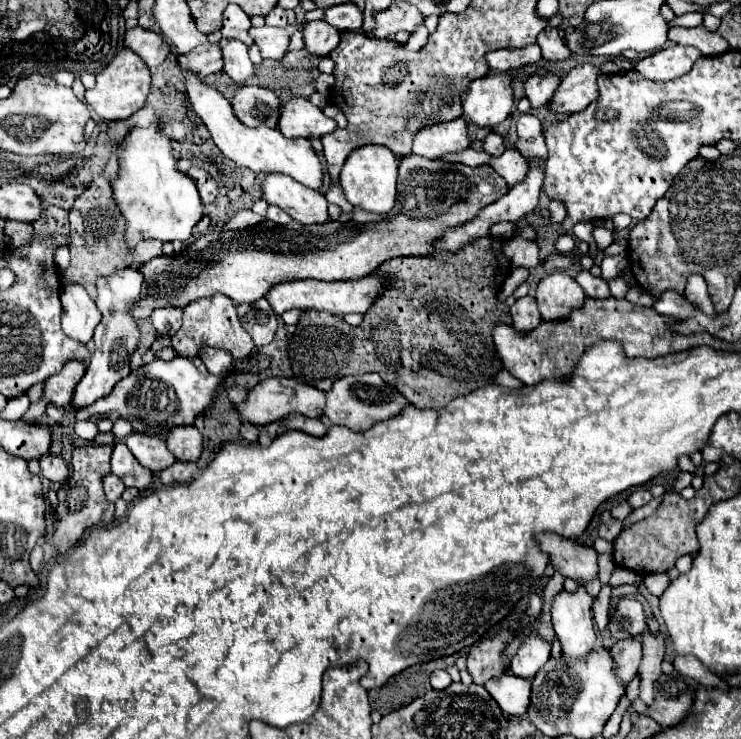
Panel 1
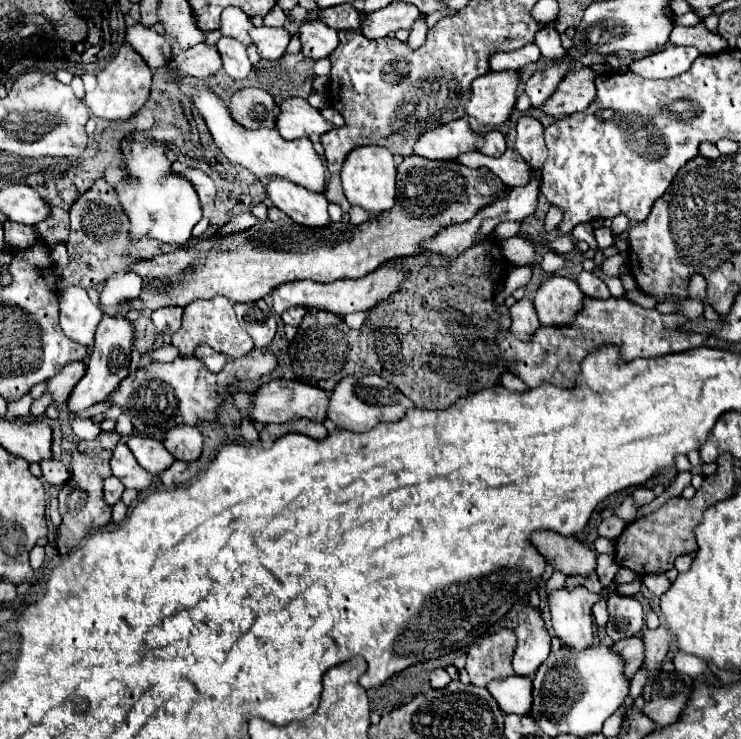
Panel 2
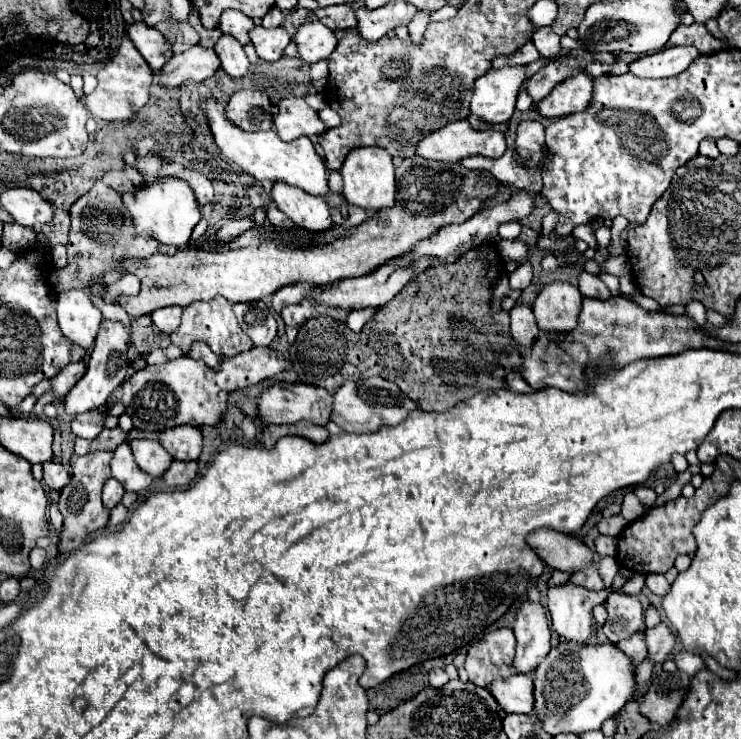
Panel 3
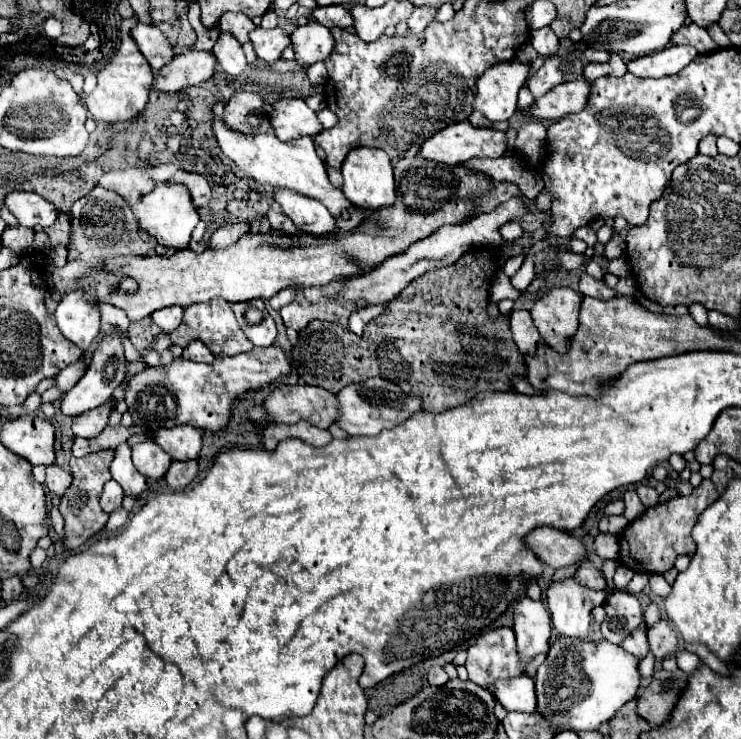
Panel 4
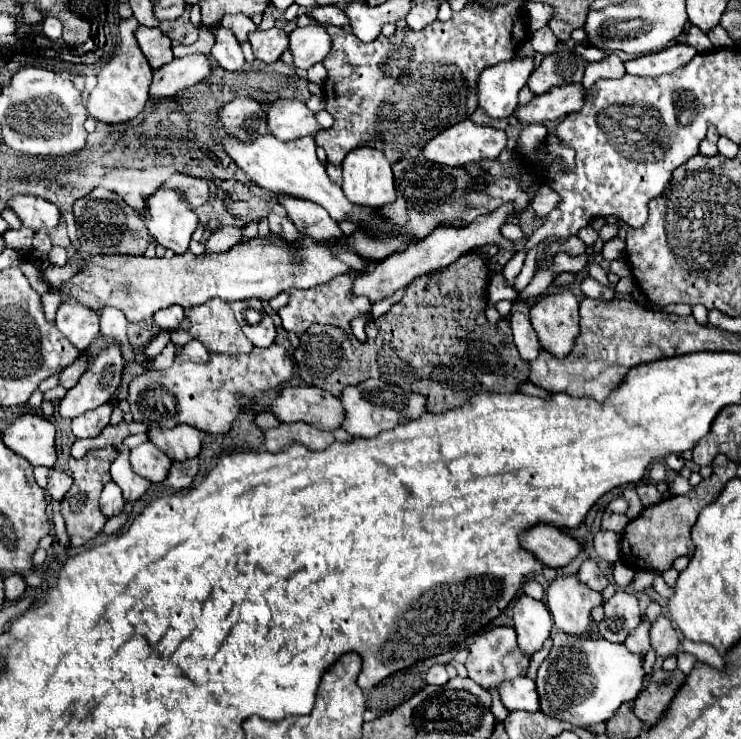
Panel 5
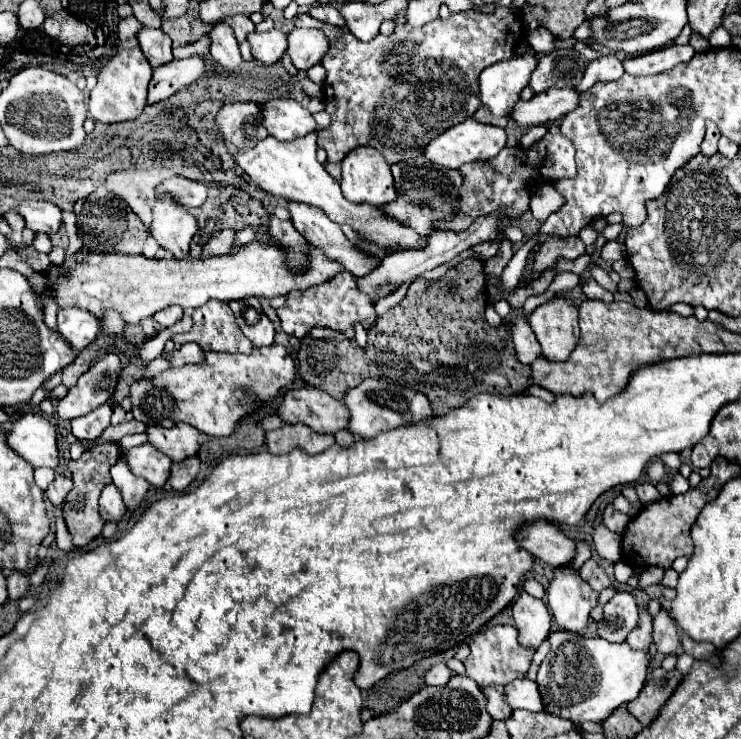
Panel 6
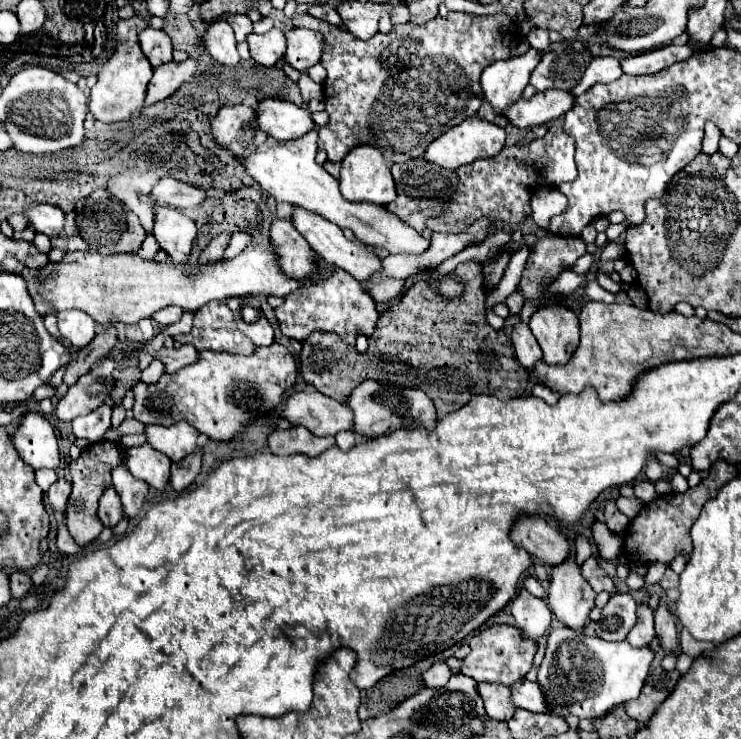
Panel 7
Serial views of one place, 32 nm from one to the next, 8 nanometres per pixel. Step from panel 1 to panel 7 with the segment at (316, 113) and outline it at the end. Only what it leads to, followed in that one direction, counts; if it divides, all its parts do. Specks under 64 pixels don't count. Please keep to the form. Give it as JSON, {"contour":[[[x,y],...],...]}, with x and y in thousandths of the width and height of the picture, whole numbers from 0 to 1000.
{"contour":[[[354,135],[345,143],[348,173],[372,189],[397,189],[424,173],[416,149],[383,138],[383,135]]]}

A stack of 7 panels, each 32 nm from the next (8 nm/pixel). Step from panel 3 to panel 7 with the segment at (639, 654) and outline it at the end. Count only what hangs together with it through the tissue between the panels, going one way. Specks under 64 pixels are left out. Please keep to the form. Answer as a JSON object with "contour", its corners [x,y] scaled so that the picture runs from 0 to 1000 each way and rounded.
{"contour":[[[861,817],[858,847],[848,855],[848,869],[853,874],[874,874],[883,863],[883,825],[874,817]]]}

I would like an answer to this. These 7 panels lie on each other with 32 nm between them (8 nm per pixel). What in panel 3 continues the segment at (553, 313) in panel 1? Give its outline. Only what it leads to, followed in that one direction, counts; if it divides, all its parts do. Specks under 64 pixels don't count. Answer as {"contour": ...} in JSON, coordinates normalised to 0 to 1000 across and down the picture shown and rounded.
{"contour":[[[745,382],[734,387],[718,414],[729,449],[758,455],[777,444],[785,414],[785,398],[767,382]]]}

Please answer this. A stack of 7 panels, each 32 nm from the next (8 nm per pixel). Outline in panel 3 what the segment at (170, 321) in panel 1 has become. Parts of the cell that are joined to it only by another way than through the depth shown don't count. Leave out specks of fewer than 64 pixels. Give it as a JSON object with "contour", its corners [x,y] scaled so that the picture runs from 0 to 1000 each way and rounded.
{"contour":[[[243,414],[216,417],[216,419],[202,425],[208,441],[221,452],[232,452],[243,441],[243,428],[246,428],[246,417]]]}

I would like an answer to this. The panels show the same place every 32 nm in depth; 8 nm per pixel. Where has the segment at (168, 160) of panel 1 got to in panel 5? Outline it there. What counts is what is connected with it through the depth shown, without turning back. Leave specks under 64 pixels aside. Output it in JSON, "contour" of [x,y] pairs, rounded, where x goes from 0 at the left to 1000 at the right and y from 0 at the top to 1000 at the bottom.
{"contour":[[[211,257],[208,265],[200,268],[200,281],[202,281],[202,295],[194,298],[197,309],[202,311],[202,319],[216,327],[216,333],[227,336],[227,338],[235,338],[235,344],[248,344],[254,341],[254,330],[256,330],[256,322],[262,317],[262,311],[267,309],[267,295],[265,290],[256,284],[256,279],[251,276],[248,265],[238,257]]]}

